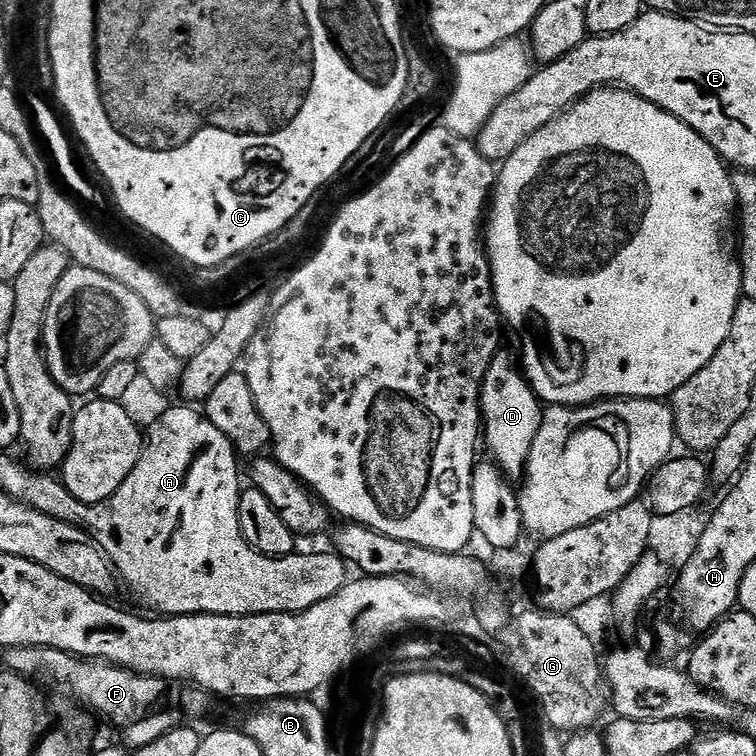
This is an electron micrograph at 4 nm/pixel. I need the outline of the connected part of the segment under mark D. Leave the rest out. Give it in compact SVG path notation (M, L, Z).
M497 354L486 370L486 378L480 391L480 414L482 417L482 440L488 443L487 454L497 468L508 478L523 477L528 467L534 438L542 426L544 408L536 392L528 384L521 365L505 354Z

